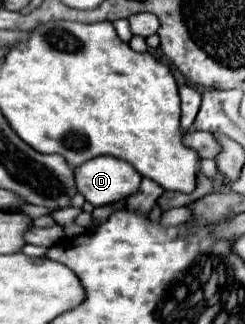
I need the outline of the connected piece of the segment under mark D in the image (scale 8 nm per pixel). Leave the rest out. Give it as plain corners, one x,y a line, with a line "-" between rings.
98,156
74,168
78,192
94,206
104,206
128,198
140,186
142,176
124,160
114,156

